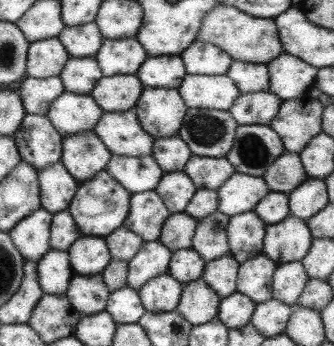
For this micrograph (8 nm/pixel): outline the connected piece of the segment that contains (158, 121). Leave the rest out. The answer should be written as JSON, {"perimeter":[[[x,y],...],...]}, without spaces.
{"perimeter":[[[143,88],[134,111],[140,128],[154,140],[176,136],[187,108],[175,88]]]}

